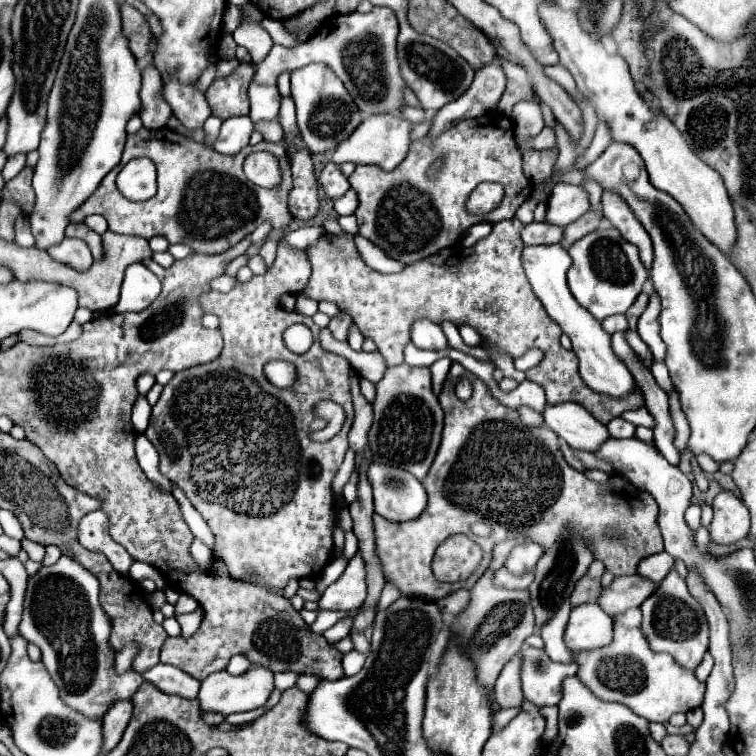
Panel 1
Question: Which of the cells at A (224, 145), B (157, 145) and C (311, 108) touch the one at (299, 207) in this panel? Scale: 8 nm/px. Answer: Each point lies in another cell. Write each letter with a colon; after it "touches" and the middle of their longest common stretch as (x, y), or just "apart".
A: apart
B: touches (292, 185)
C: touches (308, 150)

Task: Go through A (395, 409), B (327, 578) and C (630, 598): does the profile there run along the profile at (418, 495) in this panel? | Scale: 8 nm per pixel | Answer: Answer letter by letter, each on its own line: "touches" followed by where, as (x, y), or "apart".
A: touches (398, 468)
B: apart
C: apart

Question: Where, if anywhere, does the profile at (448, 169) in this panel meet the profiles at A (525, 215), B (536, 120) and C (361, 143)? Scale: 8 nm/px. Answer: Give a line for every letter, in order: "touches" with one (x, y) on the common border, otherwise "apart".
A: touches (521, 205)
B: touches (513, 129)
C: touches (386, 170)

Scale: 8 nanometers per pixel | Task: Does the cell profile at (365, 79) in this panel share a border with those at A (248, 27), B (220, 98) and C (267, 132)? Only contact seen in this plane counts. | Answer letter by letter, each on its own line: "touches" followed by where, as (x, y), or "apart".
A: touches (265, 55)
B: touches (247, 90)
C: touches (266, 119)

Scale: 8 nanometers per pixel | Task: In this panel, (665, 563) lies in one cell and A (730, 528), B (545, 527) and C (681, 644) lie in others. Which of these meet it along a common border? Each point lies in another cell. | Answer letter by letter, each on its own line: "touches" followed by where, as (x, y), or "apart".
A: apart
B: touches (647, 557)
C: touches (666, 575)

